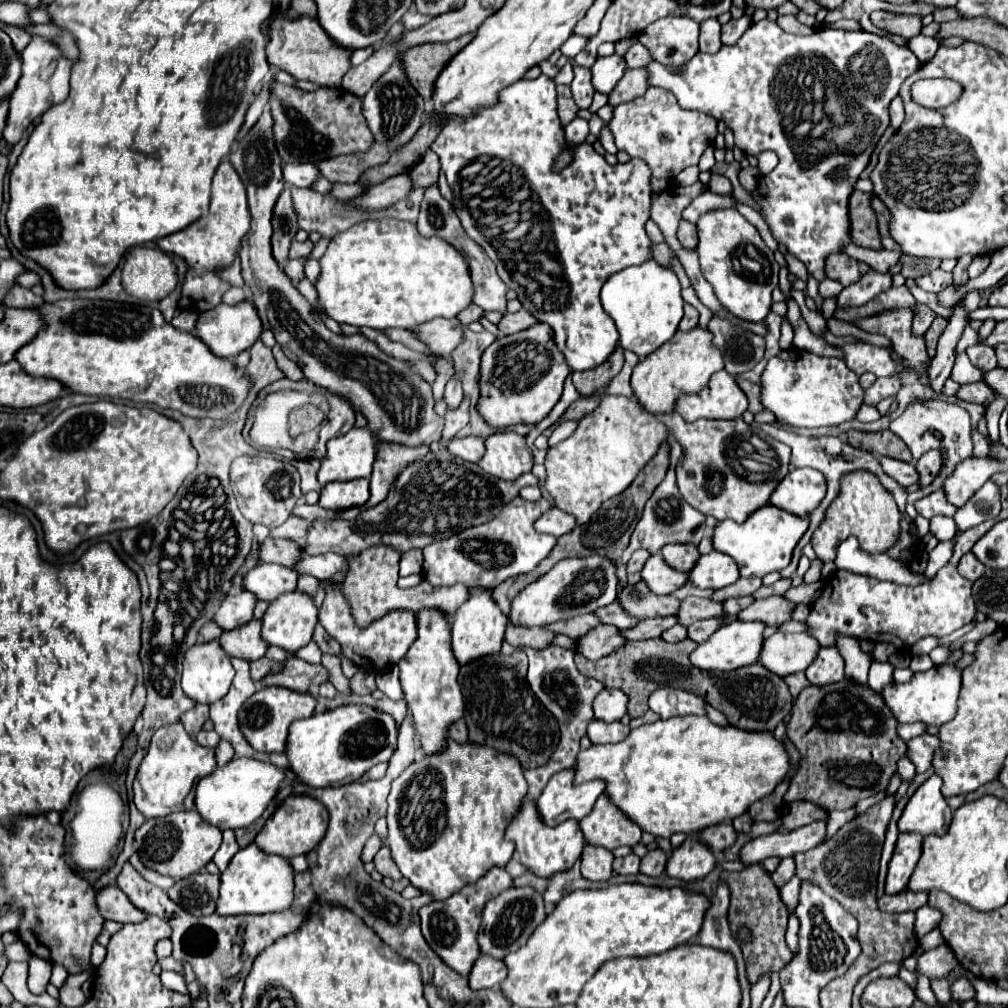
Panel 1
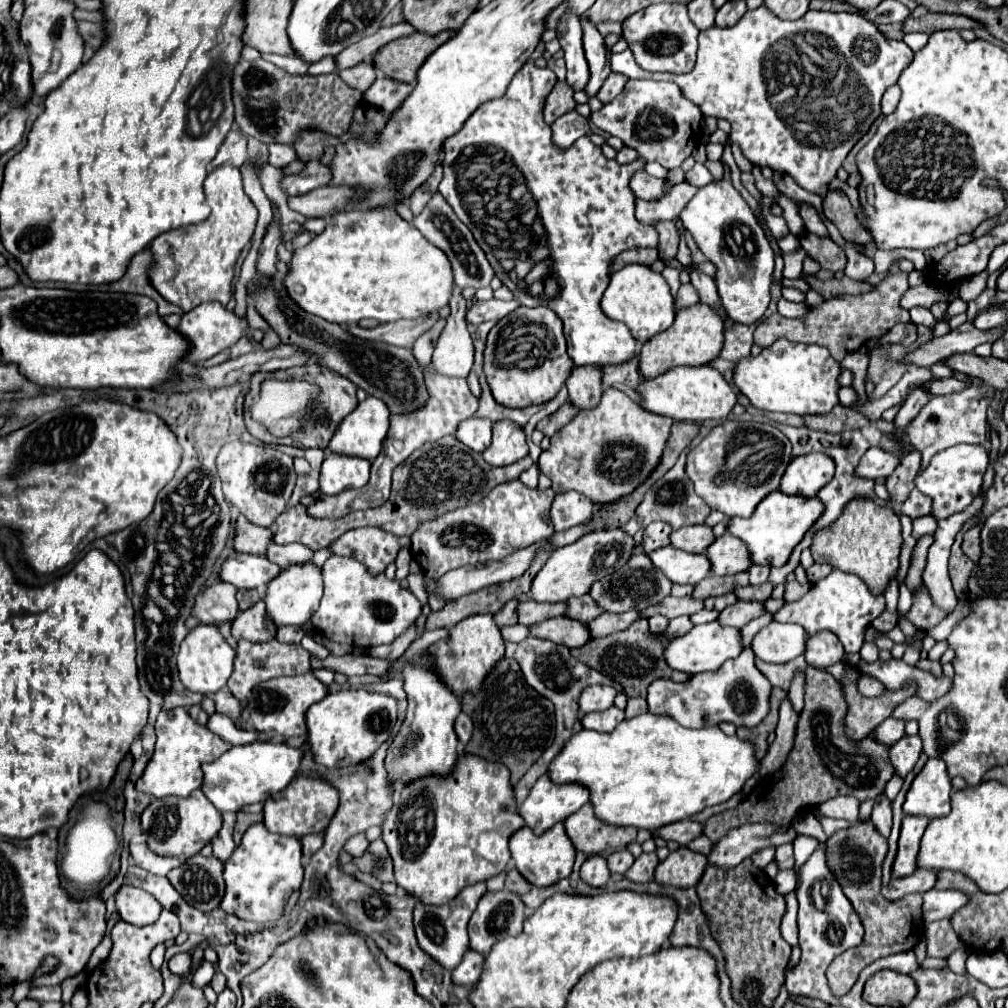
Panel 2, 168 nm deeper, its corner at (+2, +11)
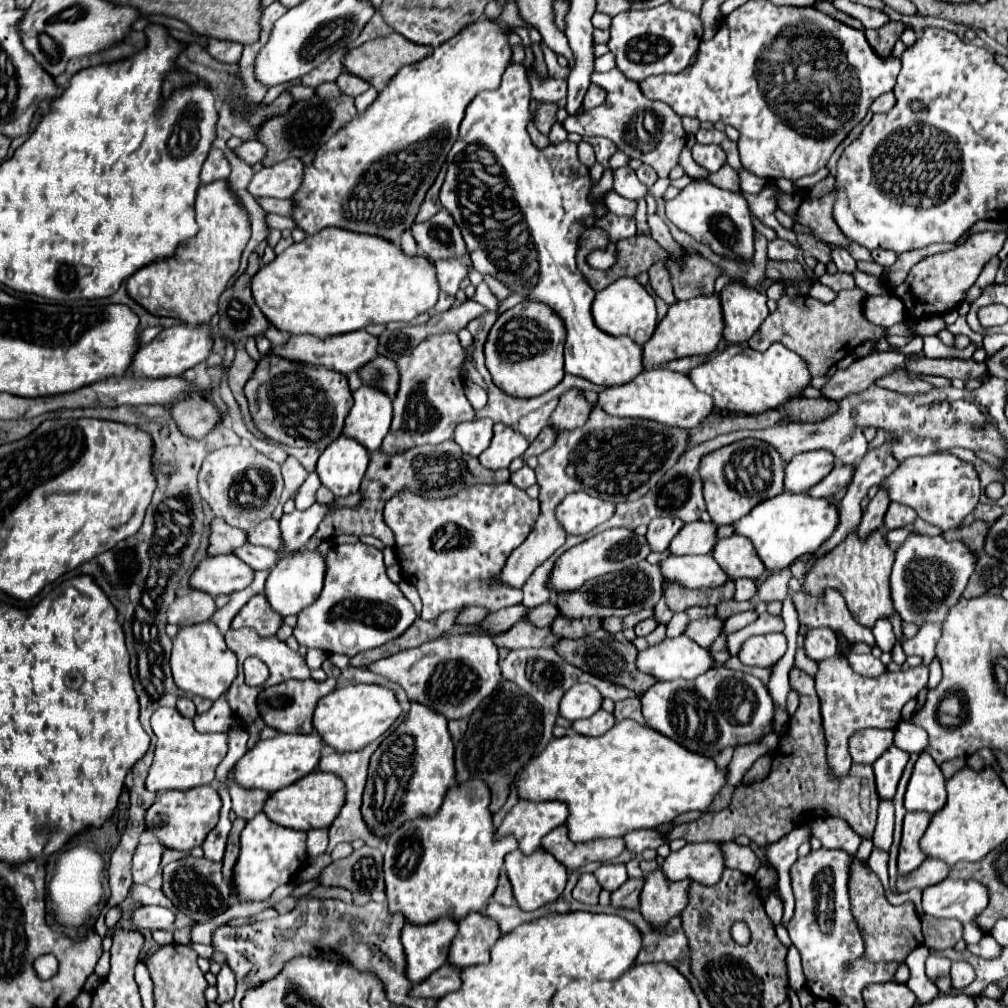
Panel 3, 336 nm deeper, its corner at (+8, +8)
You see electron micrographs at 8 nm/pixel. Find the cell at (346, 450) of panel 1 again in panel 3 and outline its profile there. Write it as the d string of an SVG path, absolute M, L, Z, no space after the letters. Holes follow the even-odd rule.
M359 386L353 392L355 404L345 420L343 434L361 442L369 452L377 450L389 432L393 408L391 398L373 386Z

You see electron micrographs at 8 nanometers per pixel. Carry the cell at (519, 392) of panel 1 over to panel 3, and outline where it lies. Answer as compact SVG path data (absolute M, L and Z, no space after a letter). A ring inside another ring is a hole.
M525 300L503 312L493 324L485 344L485 364L501 390L517 398L533 398L563 380L563 346L565 324L561 316L543 302Z

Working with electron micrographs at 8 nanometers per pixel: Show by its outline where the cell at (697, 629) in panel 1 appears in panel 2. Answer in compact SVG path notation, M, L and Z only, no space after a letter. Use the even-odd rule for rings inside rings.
M681 615L681 617L675 617L675 619L669 621L669 629L667 629L667 633L677 637L677 635L685 635L687 631L691 631L691 627L693 627L691 617L689 617L689 615Z

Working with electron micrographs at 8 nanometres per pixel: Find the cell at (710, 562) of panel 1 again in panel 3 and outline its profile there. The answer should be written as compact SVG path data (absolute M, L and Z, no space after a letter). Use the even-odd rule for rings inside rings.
M729 536L721 538L713 550L713 558L731 578L759 578L765 570L763 562L757 558L757 550L753 542L745 536Z

